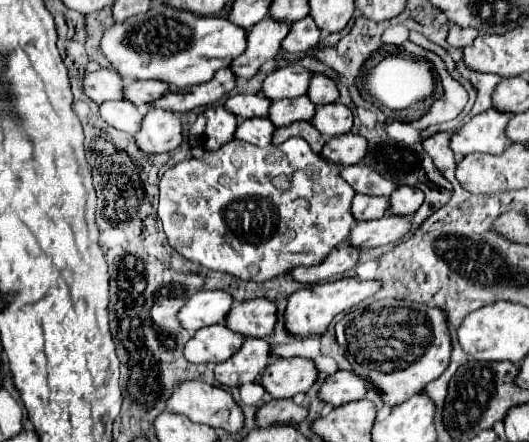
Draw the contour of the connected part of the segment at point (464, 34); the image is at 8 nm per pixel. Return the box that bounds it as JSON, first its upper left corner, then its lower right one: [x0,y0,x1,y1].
[447,24,477,48]

